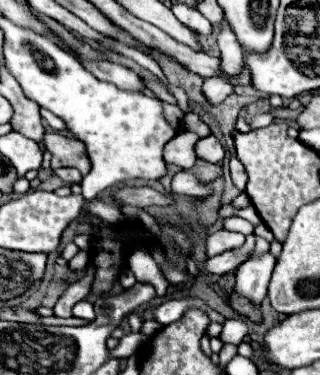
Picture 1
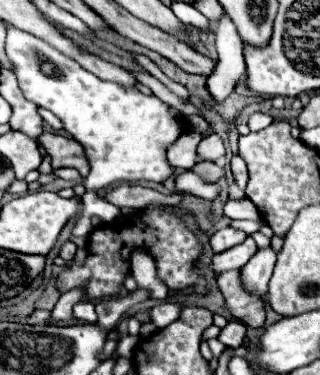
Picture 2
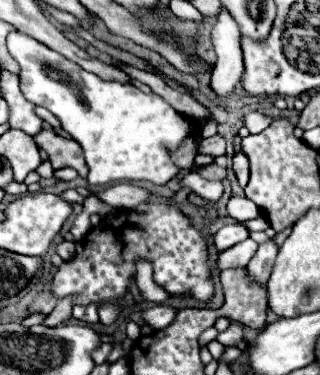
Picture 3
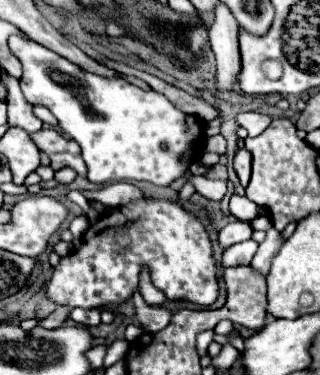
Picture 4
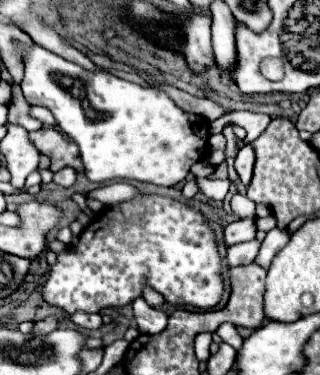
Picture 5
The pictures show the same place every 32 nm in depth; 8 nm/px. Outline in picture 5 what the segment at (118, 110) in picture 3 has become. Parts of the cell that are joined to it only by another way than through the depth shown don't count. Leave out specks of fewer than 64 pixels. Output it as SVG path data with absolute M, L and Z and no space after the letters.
M14 40L14 46L24 58L24 80L20 86L26 102L44 106L54 114L62 132L78 144L90 182L142 180L174 186L188 176L194 162L204 158L208 120L182 112L162 90L142 88L114 74L88 72L38 44L24 48Z

